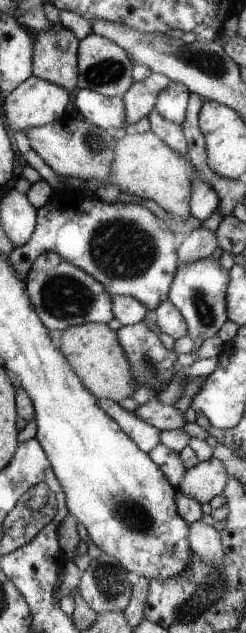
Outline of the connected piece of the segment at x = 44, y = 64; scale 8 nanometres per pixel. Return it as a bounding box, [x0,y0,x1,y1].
[31,23,79,92]

